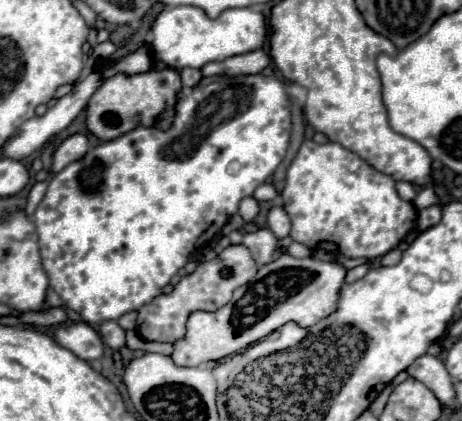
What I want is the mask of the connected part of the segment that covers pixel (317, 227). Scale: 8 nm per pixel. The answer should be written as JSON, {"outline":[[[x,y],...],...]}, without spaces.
{"outline":[[[306,140],[286,172],[286,184],[280,194],[282,206],[292,220],[292,230],[290,230],[292,240],[306,244],[312,250],[326,248],[334,256],[346,256],[346,258],[366,256],[370,260],[384,256],[386,252],[396,248],[400,240],[414,228],[414,218],[416,218],[414,204],[404,202],[398,196],[394,184],[396,182],[390,176],[376,172],[372,166],[360,160],[360,156],[346,150],[344,146],[336,142],[314,144],[312,140]]]}

